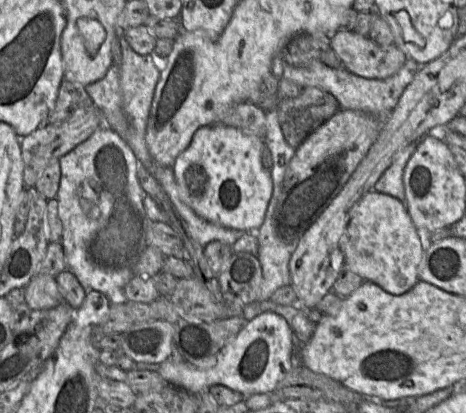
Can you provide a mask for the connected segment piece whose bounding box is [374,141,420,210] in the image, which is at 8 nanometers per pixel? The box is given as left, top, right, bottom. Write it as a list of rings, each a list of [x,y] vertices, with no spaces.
[[[420,141],[411,143],[403,148],[374,186],[375,191],[393,196],[400,200],[407,210],[408,202],[403,183],[404,170],[419,142]]]

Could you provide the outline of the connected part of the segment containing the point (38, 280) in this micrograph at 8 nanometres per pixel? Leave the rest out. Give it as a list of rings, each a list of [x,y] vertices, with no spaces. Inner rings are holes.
[[[34,276],[24,288],[24,300],[31,310],[51,309],[65,302],[52,276]]]

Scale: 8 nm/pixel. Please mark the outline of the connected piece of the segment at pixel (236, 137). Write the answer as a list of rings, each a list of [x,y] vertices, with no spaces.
[[[221,123],[199,127],[194,132],[189,146],[176,157],[172,166],[180,198],[196,214],[210,222],[256,234],[256,230],[264,221],[272,193],[270,172],[261,161],[264,146],[262,138],[235,127]]]

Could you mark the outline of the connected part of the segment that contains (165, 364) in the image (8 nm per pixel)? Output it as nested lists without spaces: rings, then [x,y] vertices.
[[[264,312],[238,332],[235,338],[219,352],[216,364],[209,369],[199,369],[187,362],[166,359],[158,365],[157,372],[169,384],[197,395],[208,391],[212,385],[224,385],[244,397],[272,393],[292,369],[292,331],[285,320],[274,312]]]

